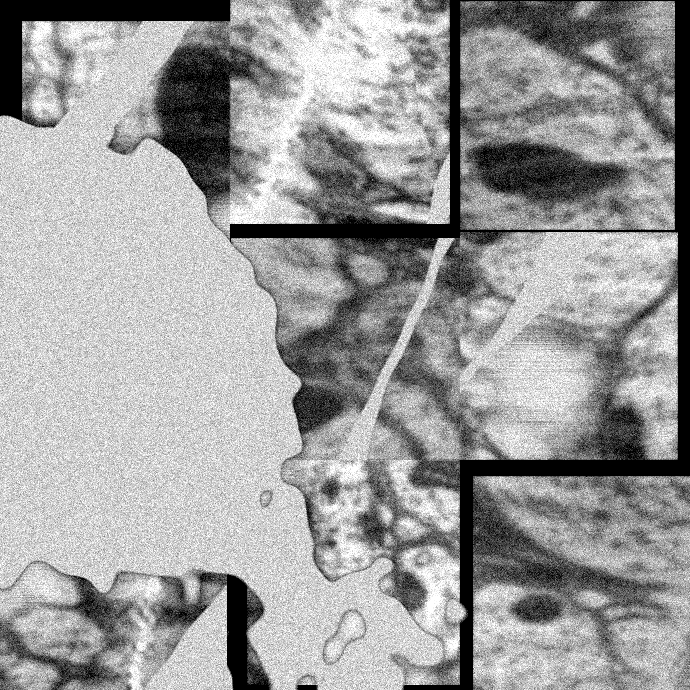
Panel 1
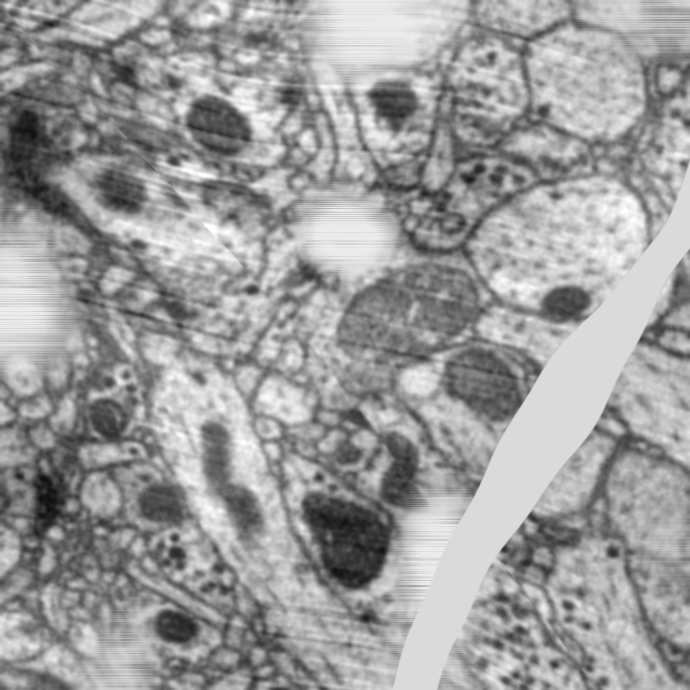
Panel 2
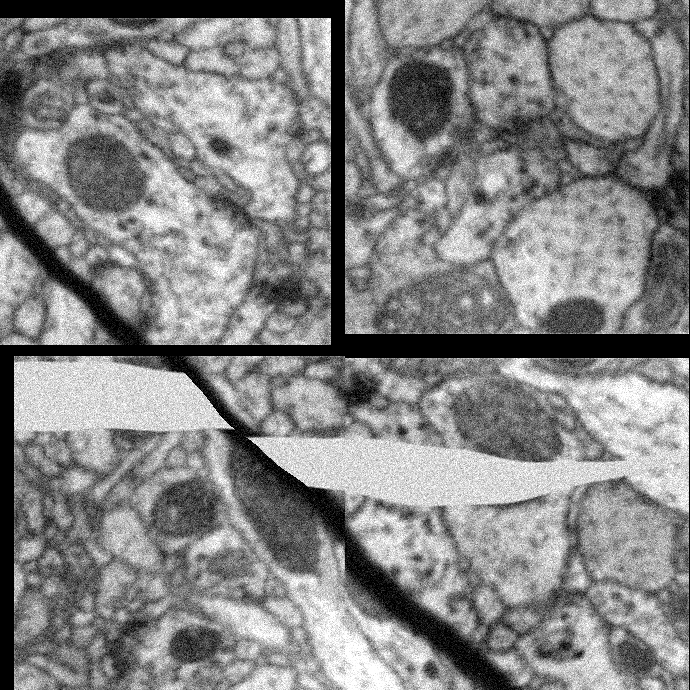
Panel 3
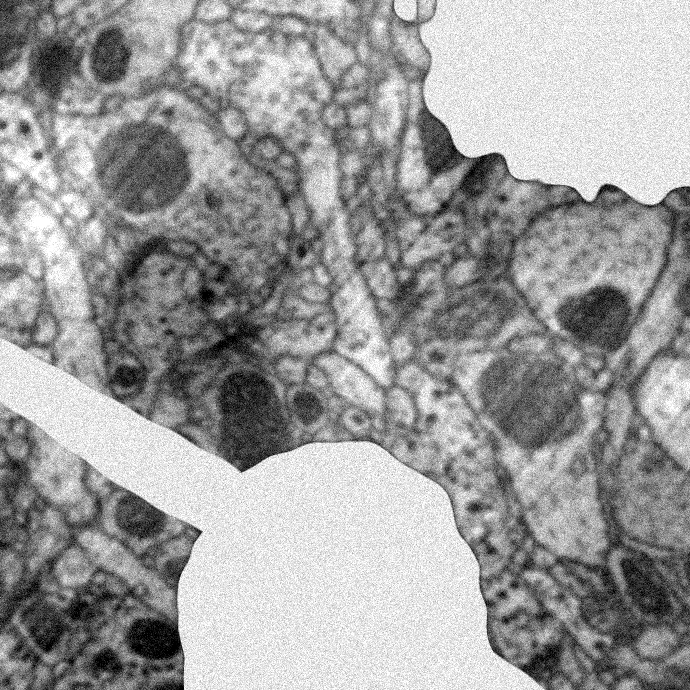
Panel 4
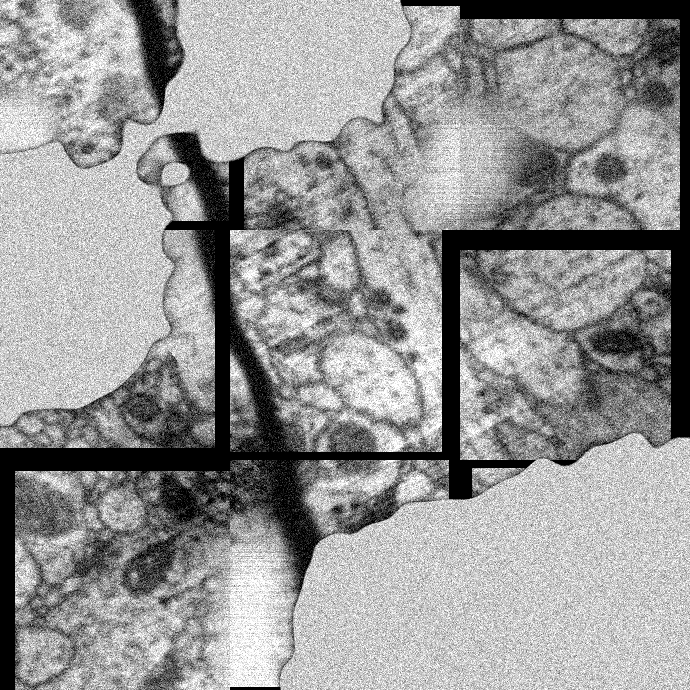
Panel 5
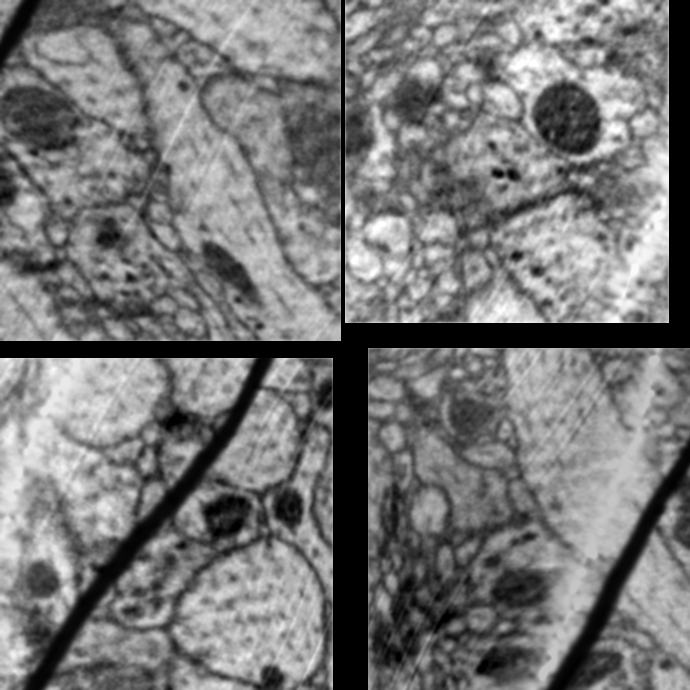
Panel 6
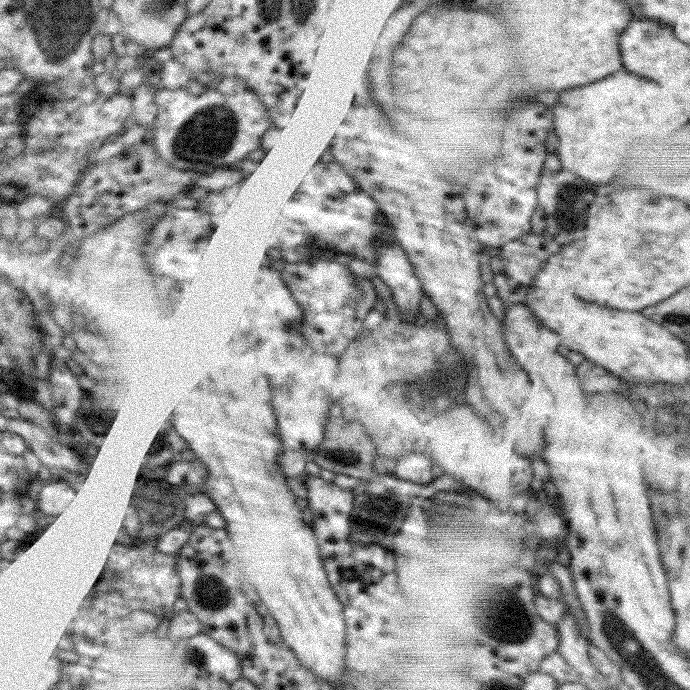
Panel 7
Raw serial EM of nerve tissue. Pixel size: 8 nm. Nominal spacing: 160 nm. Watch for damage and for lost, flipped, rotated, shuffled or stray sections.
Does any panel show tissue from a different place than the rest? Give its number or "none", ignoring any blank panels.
1

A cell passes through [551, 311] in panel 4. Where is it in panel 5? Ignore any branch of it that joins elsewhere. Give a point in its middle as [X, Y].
[570, 263]

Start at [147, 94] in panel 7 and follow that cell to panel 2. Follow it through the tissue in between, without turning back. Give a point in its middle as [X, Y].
[157, 113]

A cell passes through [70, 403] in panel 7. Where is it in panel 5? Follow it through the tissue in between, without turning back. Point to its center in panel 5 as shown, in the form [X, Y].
[122, 631]

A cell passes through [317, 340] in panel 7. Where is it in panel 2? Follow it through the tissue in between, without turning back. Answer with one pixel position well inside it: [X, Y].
[296, 248]

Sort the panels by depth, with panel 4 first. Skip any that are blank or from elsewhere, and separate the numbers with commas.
4, 3, 2, 6, 7, 5

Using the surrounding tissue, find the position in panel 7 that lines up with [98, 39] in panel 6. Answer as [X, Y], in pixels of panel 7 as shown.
[492, 424]

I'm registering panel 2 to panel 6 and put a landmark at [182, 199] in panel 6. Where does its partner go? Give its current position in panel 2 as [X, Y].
[552, 559]

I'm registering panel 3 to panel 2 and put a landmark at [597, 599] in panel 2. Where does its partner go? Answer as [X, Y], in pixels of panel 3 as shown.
[568, 631]

